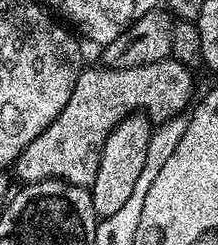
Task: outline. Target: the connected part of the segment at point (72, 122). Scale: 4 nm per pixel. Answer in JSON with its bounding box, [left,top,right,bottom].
[16,59,195,187]

